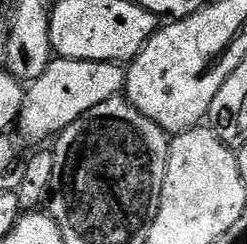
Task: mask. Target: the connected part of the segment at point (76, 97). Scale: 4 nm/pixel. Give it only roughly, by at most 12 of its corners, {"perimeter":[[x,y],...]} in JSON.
{"perimeter":[[56,57],[26,87],[17,130],[43,144],[120,97],[117,62]]}

